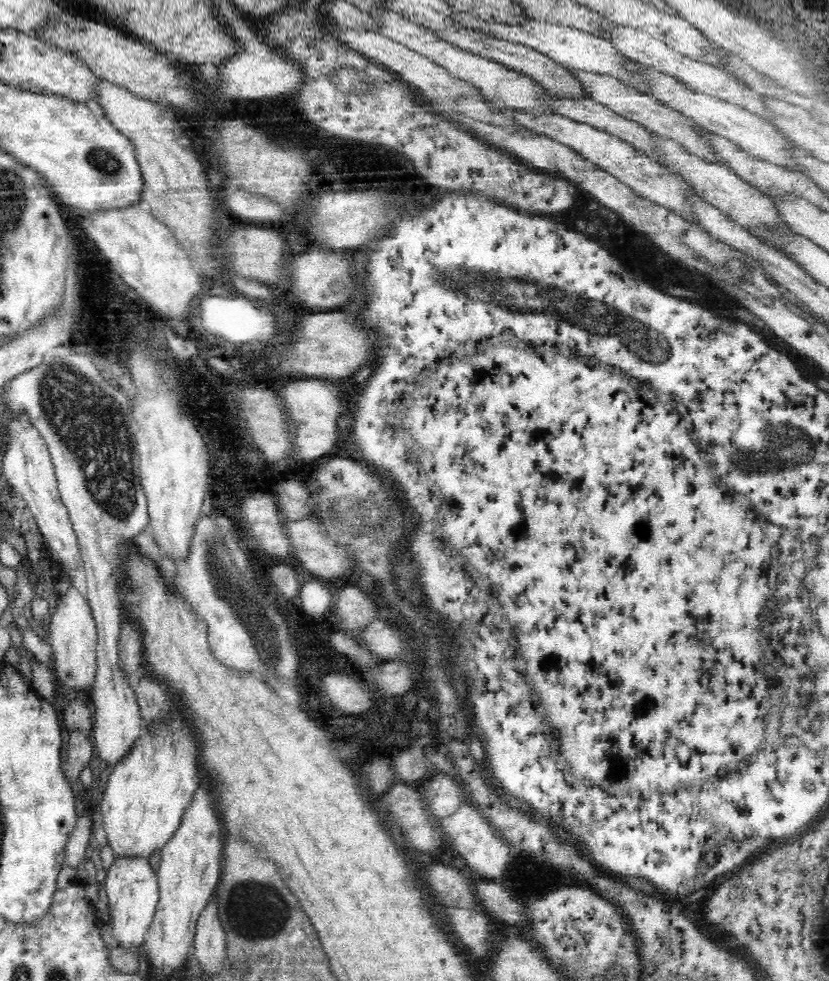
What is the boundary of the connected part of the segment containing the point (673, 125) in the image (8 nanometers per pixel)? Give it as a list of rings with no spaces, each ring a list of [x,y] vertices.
[[[582,71],[570,72],[573,72],[573,74],[583,83],[582,85],[585,86],[586,93],[590,94],[592,100],[605,104],[607,107],[610,107],[613,112],[616,112],[616,114],[622,117],[646,126],[646,128],[650,129],[657,136],[675,140],[692,156],[697,156],[712,164],[726,167],[726,161],[714,151],[712,141],[710,141],[708,137],[704,137],[704,134],[706,134],[706,131],[704,131],[705,128],[694,120],[694,118],[685,116],[682,112],[675,110],[652,96],[640,94],[639,92],[628,88],[626,85],[622,84],[622,82],[616,80],[616,78],[598,76]]]

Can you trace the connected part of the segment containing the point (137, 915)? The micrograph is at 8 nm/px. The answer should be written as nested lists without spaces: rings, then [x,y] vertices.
[[[118,855],[110,864],[105,878],[110,913],[109,924],[112,926],[112,938],[118,945],[138,949],[144,942],[146,931],[153,921],[158,902],[158,875],[145,855]]]

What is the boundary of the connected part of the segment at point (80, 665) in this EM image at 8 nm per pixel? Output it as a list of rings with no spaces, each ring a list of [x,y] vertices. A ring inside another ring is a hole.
[[[70,588],[62,595],[60,604],[51,615],[48,641],[53,650],[57,682],[78,692],[88,693],[96,674],[98,640],[98,627],[89,600],[78,589]]]

